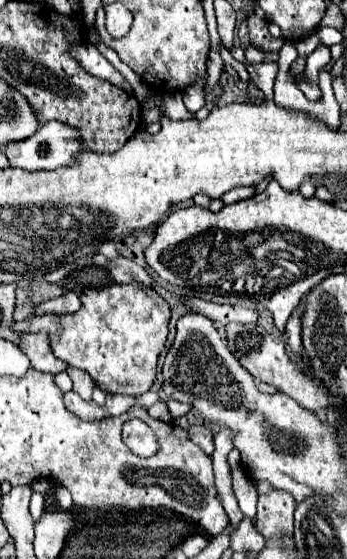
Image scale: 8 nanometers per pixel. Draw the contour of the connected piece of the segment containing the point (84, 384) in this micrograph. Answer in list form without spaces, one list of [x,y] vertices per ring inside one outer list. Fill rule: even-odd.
[[[67,367],[67,373],[69,373],[71,381],[73,381],[73,391],[79,393],[83,399],[91,401],[91,391],[93,391],[95,383],[89,377],[89,373],[83,371],[83,369],[75,369],[75,367]]]

